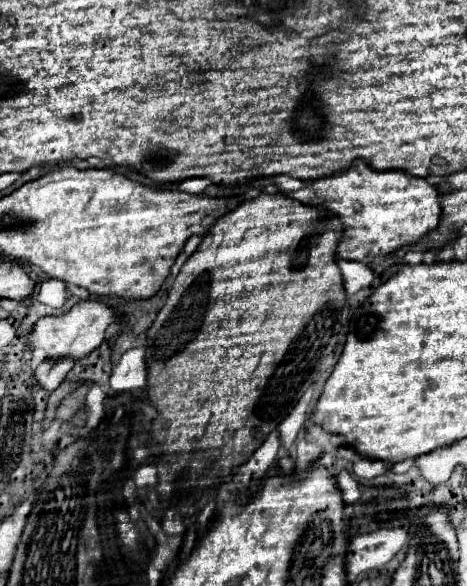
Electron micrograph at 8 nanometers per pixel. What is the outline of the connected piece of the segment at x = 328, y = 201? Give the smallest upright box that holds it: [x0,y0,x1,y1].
[288,160,442,264]

